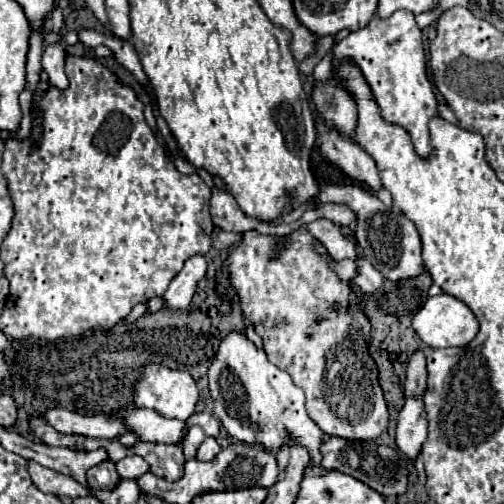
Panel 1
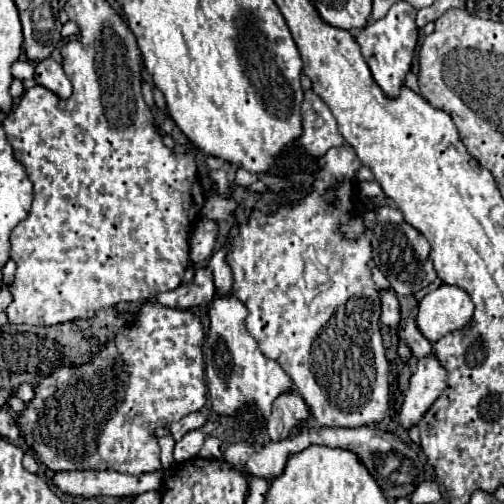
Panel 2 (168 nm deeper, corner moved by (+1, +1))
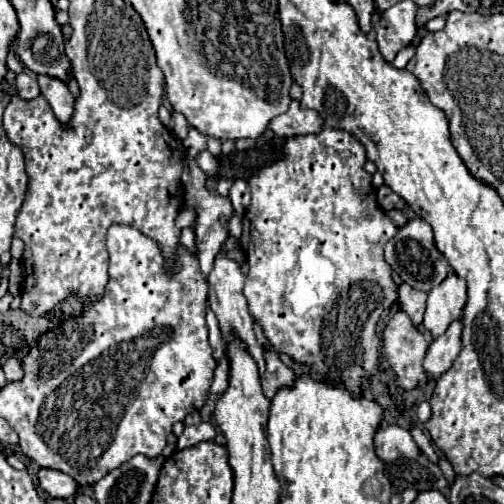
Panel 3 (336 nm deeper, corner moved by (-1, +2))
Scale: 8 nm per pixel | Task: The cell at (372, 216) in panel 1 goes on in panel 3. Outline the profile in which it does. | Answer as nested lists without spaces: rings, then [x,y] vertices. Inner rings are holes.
[[[412,218],[402,228],[398,228],[398,234],[392,240],[388,240],[384,248],[384,258],[392,266],[392,270],[402,278],[402,282],[422,292],[430,292],[450,274],[450,266],[446,258],[434,246],[432,228],[422,218]]]

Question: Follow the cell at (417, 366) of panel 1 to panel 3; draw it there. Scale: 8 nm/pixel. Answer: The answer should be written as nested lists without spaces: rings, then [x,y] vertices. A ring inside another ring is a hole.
[[[400,284],[398,286],[398,300],[402,302],[400,308],[410,316],[412,324],[418,330],[422,330],[422,316],[426,310],[426,294],[410,288],[408,284]]]

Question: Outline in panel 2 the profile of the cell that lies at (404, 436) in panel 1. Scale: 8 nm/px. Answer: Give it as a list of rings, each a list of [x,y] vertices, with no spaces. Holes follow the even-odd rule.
[[[434,351],[418,361],[418,365],[414,367],[414,375],[410,379],[410,389],[406,393],[400,411],[400,423],[406,429],[416,425],[426,413],[426,409],[430,409],[430,405],[438,399],[438,395],[446,387],[446,377],[448,371],[434,355]]]

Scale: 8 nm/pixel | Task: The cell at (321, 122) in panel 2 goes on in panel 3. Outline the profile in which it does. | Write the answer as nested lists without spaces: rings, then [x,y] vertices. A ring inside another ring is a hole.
[[[294,100],[286,114],[282,114],[270,122],[270,130],[280,138],[318,134],[318,132],[322,132],[322,126],[324,126],[324,120],[320,120],[320,116],[316,116],[316,112],[312,112],[308,108],[300,108],[300,100]]]

